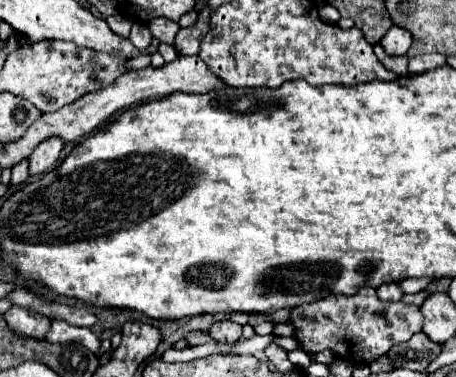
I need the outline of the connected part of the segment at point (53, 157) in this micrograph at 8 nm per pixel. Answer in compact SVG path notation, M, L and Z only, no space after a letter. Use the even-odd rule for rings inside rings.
M45 139L45 143L39 143L33 155L29 157L29 175L43 175L51 171L59 161L61 149L61 139Z

